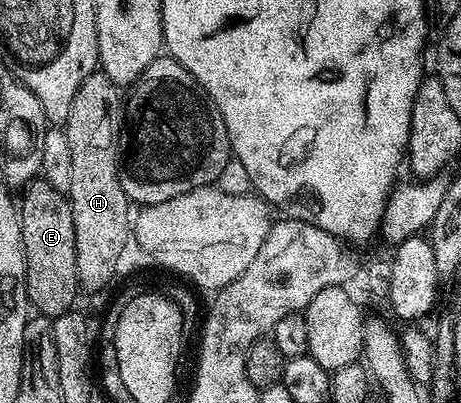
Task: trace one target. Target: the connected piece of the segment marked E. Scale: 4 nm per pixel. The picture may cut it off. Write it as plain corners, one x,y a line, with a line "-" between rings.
42,177
31,180
23,191
24,200
19,200
18,210
29,304
41,315
65,315
77,306
76,291
81,290
75,252
72,201
65,192
54,189
54,185
50,185

